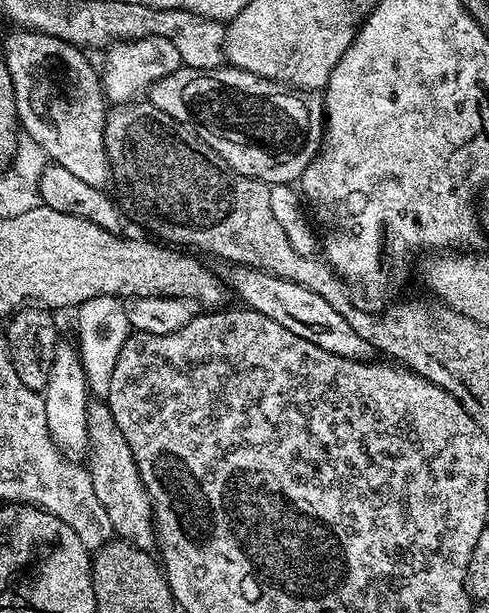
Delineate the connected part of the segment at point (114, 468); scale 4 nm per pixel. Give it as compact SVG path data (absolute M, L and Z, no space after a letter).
M91 399L87 402L86 456L91 457L89 468L93 489L97 491L97 499L101 499L101 507L105 507L105 515L109 515L112 534L118 540L128 541L138 549L154 550L157 545L157 530L151 496L141 479L141 471L137 471L137 459L133 459L129 442L121 432L121 427L117 427L117 419L113 419L113 411L103 399Z

